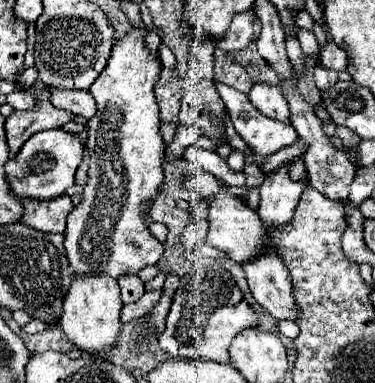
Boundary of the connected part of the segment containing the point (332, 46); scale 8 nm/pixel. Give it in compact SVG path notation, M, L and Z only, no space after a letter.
M328 41L322 47L320 59L322 59L322 65L324 67L334 69L334 71L346 71L346 67L348 67L348 57L346 57L344 49L340 49L334 41Z

